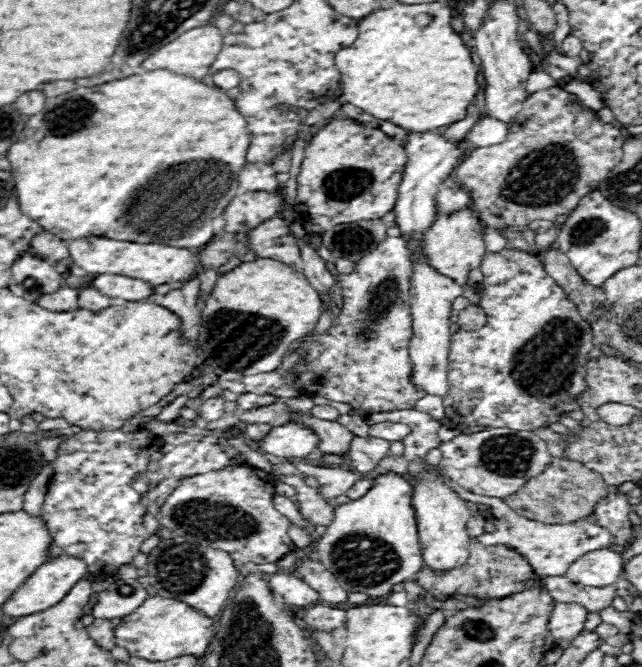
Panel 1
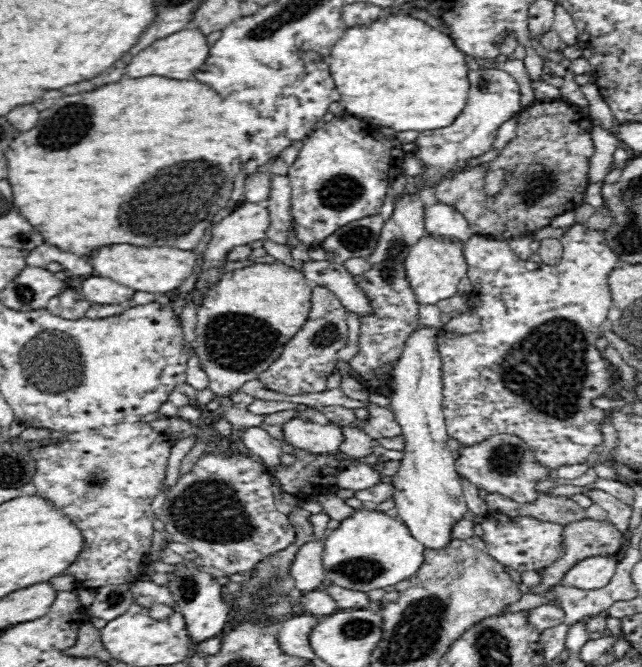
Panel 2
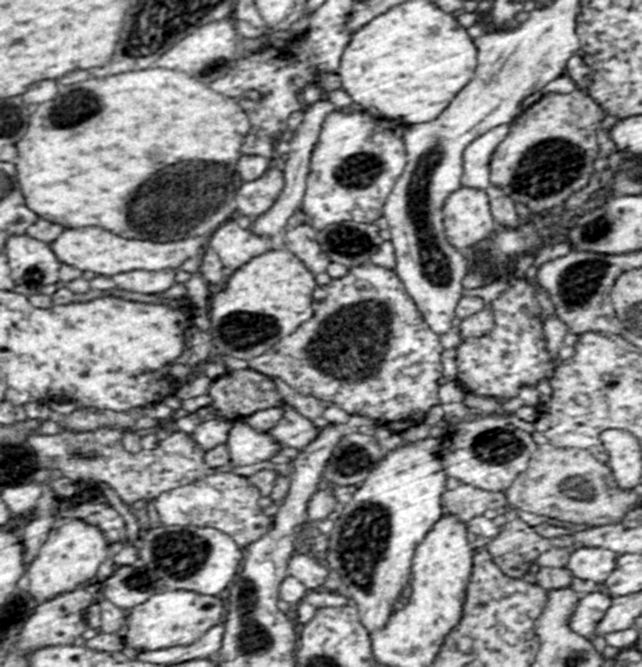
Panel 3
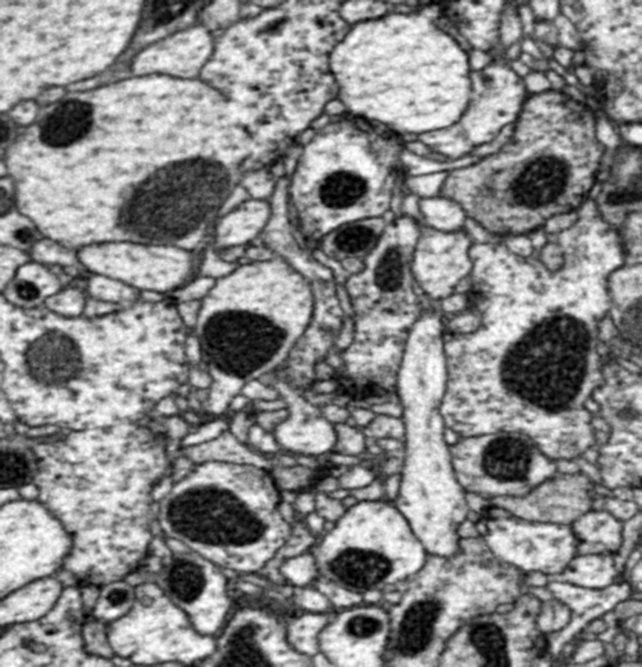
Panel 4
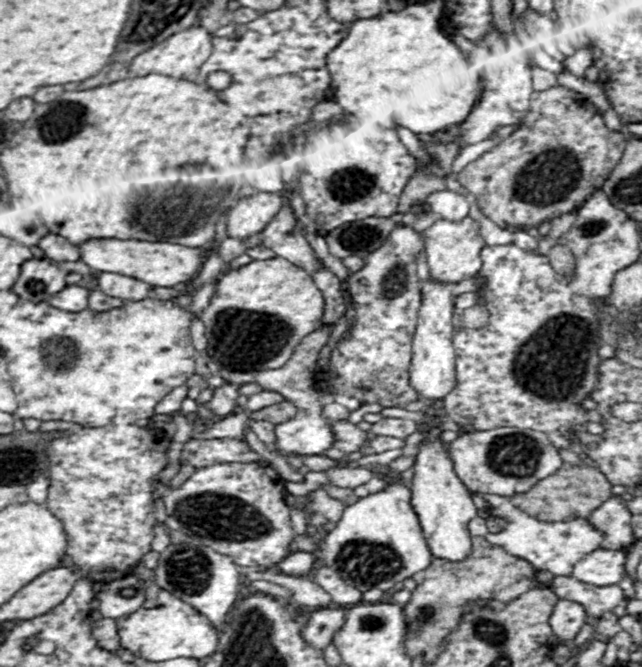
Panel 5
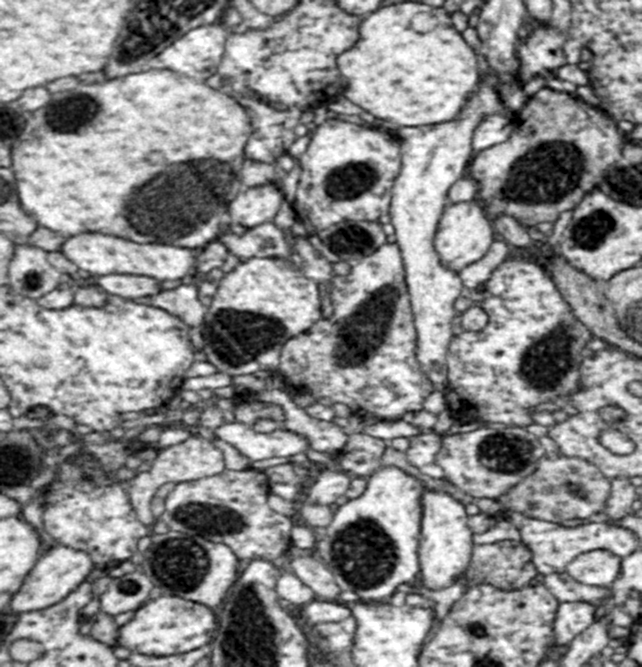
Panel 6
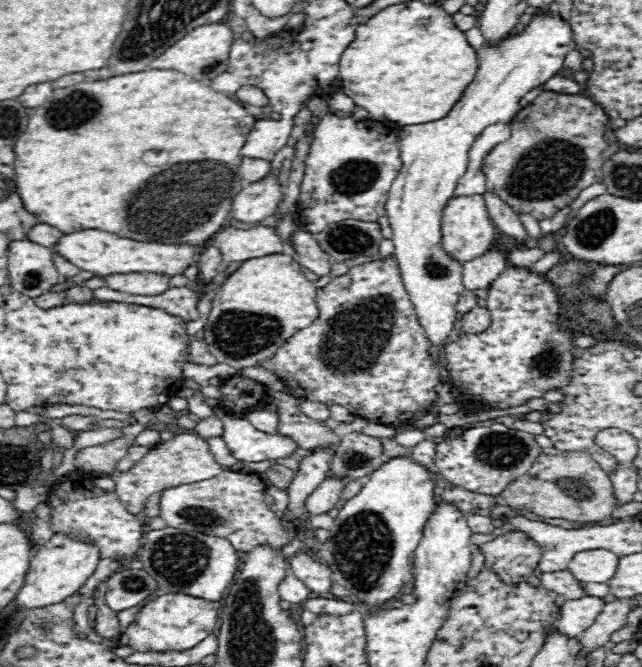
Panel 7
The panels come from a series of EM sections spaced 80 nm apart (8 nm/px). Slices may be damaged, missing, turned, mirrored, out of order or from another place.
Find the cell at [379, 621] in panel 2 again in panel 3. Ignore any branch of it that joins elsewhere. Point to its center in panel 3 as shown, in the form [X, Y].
[443, 567]

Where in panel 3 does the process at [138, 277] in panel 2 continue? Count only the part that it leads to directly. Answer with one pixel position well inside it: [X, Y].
[92, 249]

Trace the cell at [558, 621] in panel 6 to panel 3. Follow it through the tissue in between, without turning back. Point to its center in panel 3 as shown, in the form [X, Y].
[593, 607]

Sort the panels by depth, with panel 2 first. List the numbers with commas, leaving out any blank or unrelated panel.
2, 4, 5, 1, 6, 7, 3

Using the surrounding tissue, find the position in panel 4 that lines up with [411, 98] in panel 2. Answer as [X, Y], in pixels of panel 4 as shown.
[411, 98]

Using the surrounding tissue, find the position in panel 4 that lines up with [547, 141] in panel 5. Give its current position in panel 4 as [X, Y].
[541, 143]

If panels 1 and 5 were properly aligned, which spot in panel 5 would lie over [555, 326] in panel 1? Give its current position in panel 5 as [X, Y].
[561, 324]

